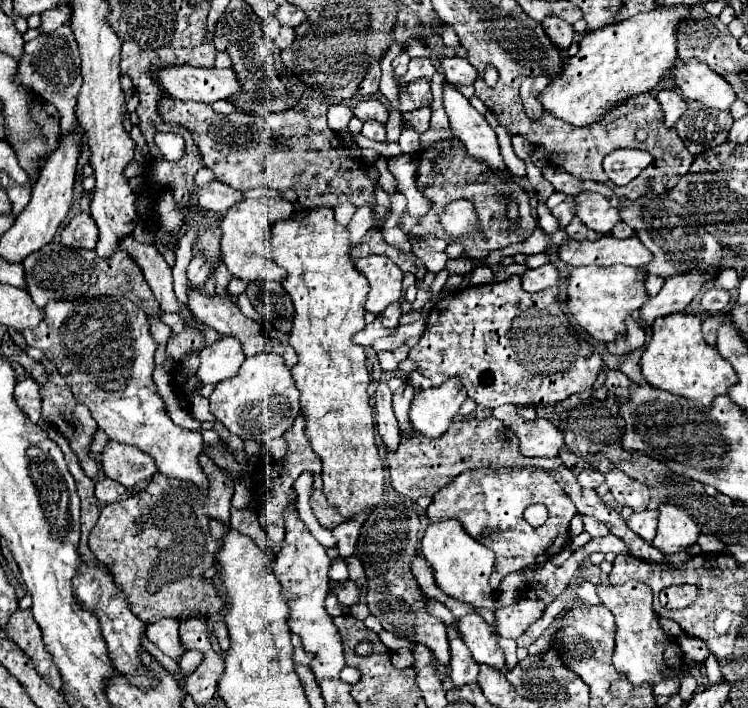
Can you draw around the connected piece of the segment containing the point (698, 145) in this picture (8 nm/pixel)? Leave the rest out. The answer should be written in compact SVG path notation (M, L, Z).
M692 101L688 109L682 113L678 123L674 125L680 139L684 141L686 149L694 155L704 153L726 141L728 129L732 127L732 115L720 113Z

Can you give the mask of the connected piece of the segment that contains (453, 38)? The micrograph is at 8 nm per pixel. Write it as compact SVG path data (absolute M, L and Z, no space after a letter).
M445 24L441 37L445 45L445 49L442 53L442 56L443 57L455 57L455 50L456 50L456 47L460 45L460 42L453 27L449 24Z

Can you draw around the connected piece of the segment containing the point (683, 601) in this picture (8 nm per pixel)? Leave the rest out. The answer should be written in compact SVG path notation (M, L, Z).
M676 585L663 589L659 594L659 600L666 609L683 609L688 607L698 595L696 585Z

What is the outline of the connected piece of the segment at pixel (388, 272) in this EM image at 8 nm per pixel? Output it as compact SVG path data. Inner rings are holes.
M370 255L356 261L356 269L370 281L370 293L366 297L366 311L380 315L388 305L402 297L402 277L394 261L384 255Z

